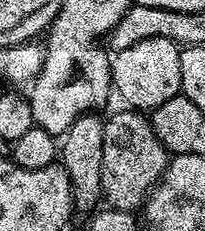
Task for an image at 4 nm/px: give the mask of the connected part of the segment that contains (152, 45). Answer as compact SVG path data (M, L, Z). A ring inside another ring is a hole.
M143 39L114 53L110 63L110 80L115 94L126 100L125 104L135 111L153 111L160 103L179 96L182 91L180 79L180 55L182 49L168 39Z

